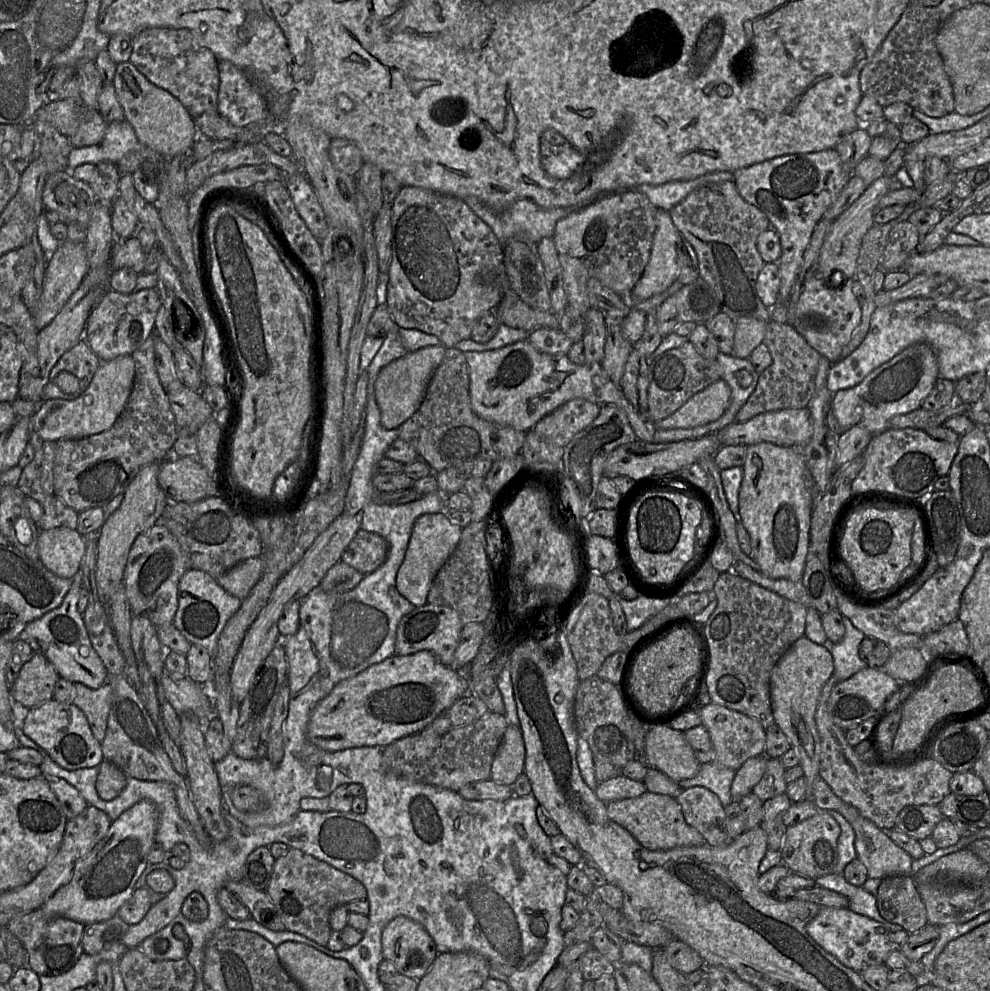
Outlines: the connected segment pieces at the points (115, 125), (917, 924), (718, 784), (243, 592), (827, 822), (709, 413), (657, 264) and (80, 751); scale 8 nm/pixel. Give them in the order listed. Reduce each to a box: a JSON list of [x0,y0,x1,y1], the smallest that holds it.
[[66,121,147,171],[875,874,928,934],[678,763,736,808],[216,556,265,600],[779,811,840,880],[654,379,731,430],[629,209,681,300],[22,699,104,770]]

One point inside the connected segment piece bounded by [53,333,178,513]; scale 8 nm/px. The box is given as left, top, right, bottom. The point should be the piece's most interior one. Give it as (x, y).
(89, 472)

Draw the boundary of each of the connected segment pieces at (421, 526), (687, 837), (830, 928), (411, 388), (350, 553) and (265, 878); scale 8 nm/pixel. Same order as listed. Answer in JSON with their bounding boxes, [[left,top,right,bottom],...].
[[396,512,462,607],[606,791,706,851],[806,907,895,972],[375,346,446,429],[341,529,388,574],[242,846,275,891]]

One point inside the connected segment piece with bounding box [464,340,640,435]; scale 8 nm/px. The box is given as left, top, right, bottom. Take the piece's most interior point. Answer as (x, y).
(517, 385)

